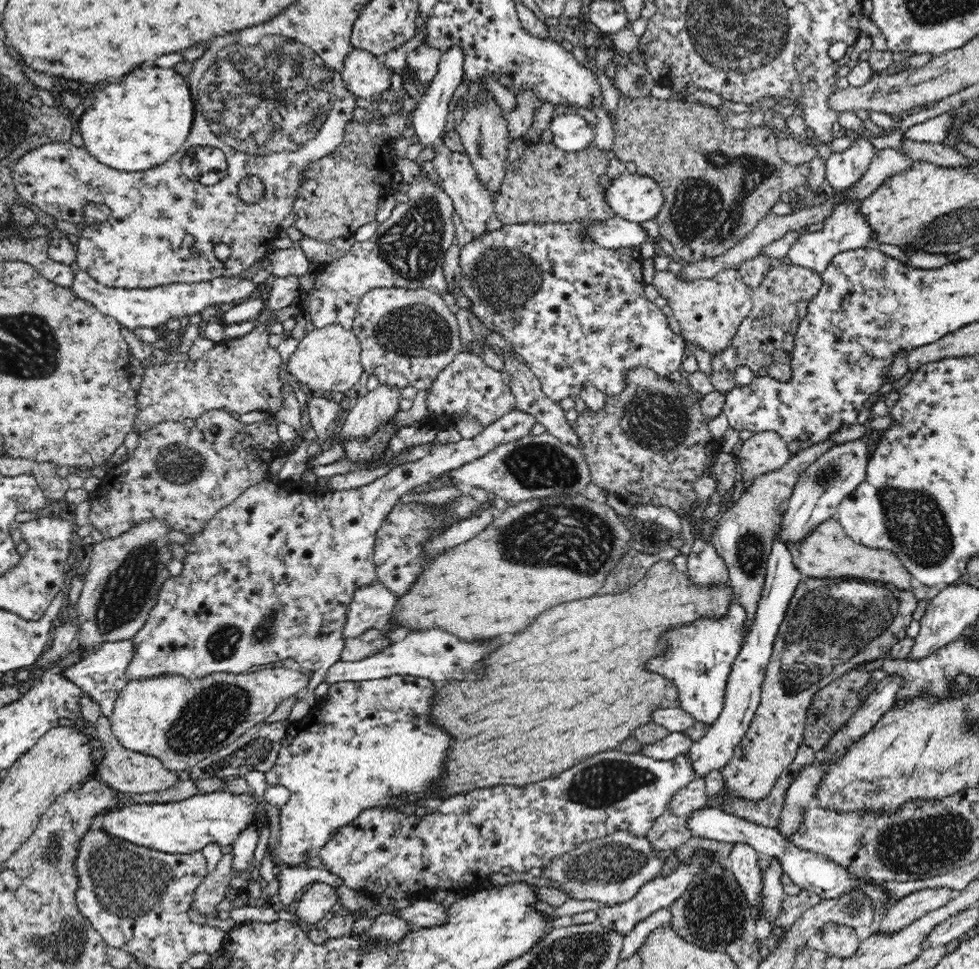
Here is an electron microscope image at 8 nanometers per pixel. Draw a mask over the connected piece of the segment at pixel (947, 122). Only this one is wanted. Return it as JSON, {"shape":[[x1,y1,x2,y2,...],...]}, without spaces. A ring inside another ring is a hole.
{"shape":[[944,113,923,123,913,125,903,135,904,140,914,140,922,143,943,143,954,130,954,119]]}

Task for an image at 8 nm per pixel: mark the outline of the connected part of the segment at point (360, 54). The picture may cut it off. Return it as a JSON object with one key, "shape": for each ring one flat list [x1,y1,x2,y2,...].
{"shape":[[353,47,341,70,344,86,355,96,368,100,389,90,391,72,380,59,371,52]]}

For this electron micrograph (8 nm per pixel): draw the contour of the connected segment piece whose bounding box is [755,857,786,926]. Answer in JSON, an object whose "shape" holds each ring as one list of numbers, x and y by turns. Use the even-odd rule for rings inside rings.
{"shape":[[774,857,769,860,770,865,766,871,762,871,762,890,761,890,761,900,762,900,762,913,759,916,755,916,755,920,766,920,770,925,774,925,774,921,776,918,781,916,781,905,783,900,785,899,784,887,782,887,782,874,784,871,782,870,782,865,780,865,780,861]]}

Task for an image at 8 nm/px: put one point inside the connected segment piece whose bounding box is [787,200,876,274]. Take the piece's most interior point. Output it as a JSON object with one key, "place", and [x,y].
{"place":[846,228]}

